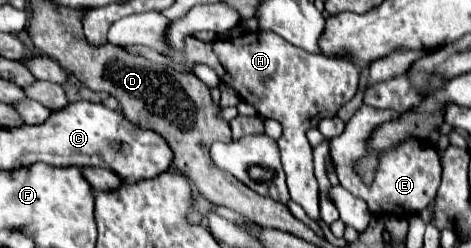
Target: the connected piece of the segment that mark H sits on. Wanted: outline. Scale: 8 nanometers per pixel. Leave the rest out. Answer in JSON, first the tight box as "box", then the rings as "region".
{"box":[167,31,359,219],"region":[[[245,31],[243,37],[232,40],[205,42],[187,39],[187,51],[167,55],[175,63],[195,65],[205,63],[213,69],[219,79],[231,85],[241,99],[251,103],[261,117],[275,119],[283,127],[283,137],[277,139],[281,151],[283,171],[291,199],[297,201],[311,219],[319,219],[319,185],[313,175],[313,153],[305,137],[305,131],[317,127],[319,119],[335,117],[339,107],[345,105],[357,91],[359,69],[345,59],[333,59],[325,55],[313,55],[295,45],[283,41],[277,33],[267,31]]]}

